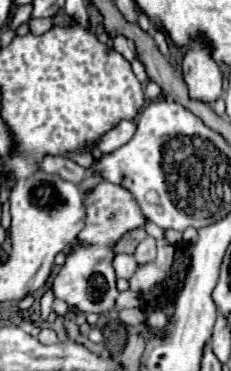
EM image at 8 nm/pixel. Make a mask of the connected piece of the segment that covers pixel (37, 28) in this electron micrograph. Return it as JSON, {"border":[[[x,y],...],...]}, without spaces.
{"border":[[[47,17],[47,19],[29,19],[27,25],[29,25],[31,33],[41,35],[41,33],[45,33],[45,31],[49,31],[53,27],[53,19],[51,17]]]}

